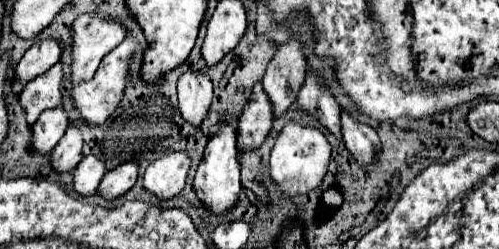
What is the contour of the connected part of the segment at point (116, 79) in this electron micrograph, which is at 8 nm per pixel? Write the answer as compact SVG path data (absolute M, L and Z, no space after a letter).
M127 35L119 47L115 47L111 53L107 53L103 57L103 61L91 81L83 81L83 85L73 87L73 91L71 91L73 103L81 111L81 117L85 121L89 121L91 125L103 123L117 109L119 101L123 99L123 91L127 85L127 73L129 73L129 61L131 61L131 55L135 53L135 49L137 49L137 39Z

